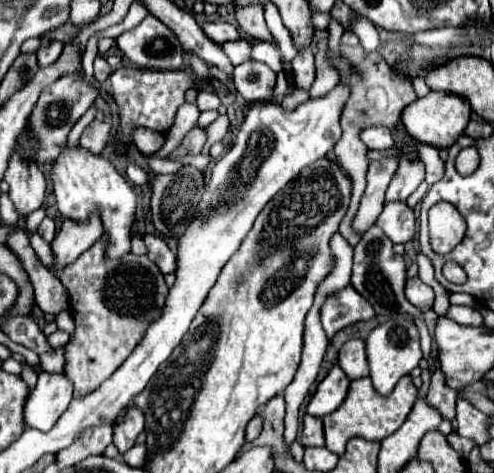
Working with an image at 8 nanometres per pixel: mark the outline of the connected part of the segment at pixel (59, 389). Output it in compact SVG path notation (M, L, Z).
M41 372L35 390L25 404L27 428L49 430L73 400L73 384L63 374Z

